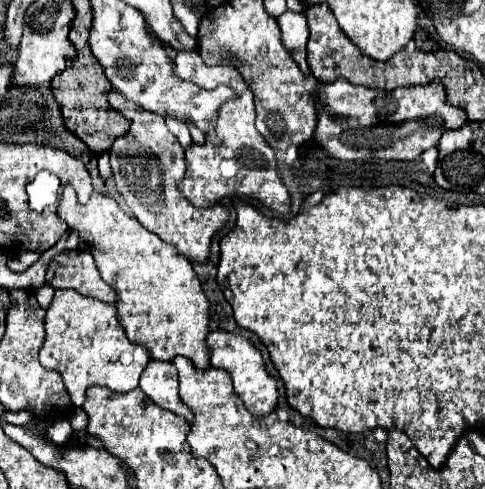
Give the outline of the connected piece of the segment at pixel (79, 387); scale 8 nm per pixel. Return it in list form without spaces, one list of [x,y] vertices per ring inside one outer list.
[[[58,288],[44,318],[46,338],[40,348],[40,364],[60,372],[74,406],[82,406],[90,386],[104,386],[114,392],[130,392],[138,386],[140,374],[150,362],[148,350],[132,344],[118,322],[116,306],[86,298],[70,288]]]

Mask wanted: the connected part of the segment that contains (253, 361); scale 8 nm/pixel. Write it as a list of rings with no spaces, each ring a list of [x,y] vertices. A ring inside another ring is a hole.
[[[210,330],[208,338],[206,338],[206,348],[210,352],[210,364],[216,366],[216,368],[224,368],[226,372],[232,374],[236,394],[242,398],[244,406],[254,416],[270,414],[276,408],[276,400],[278,400],[276,382],[266,372],[266,366],[262,362],[262,354],[246,338],[230,334],[230,332],[224,332],[224,330]]]

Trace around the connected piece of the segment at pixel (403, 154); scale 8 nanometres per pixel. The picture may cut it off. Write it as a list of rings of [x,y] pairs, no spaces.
[[[344,78],[336,82],[318,82],[316,92],[312,92],[316,102],[316,132],[314,140],[334,158],[340,160],[414,160],[430,146],[436,146],[442,132],[448,128],[460,128],[466,124],[466,112],[454,108],[446,102],[446,92],[440,84],[432,82],[428,86],[410,86],[410,88],[396,88],[392,92],[378,90],[378,112],[376,112],[376,90],[354,86]]]

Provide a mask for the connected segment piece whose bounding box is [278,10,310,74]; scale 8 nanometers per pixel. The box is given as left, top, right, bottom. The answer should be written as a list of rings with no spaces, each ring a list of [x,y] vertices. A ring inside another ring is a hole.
[[[286,10],[278,18],[278,26],[282,32],[282,44],[288,48],[288,52],[292,52],[302,74],[310,74],[310,68],[306,64],[306,52],[304,52],[308,40],[308,24],[304,20],[304,14]]]

